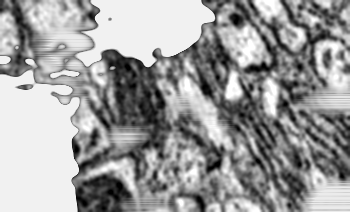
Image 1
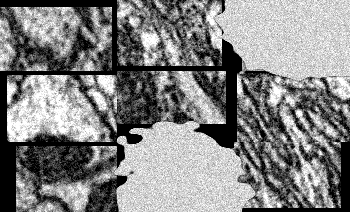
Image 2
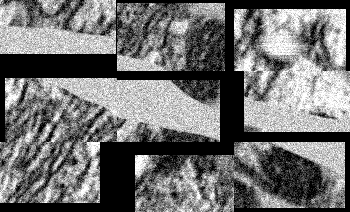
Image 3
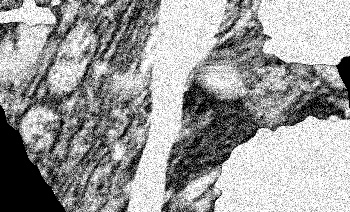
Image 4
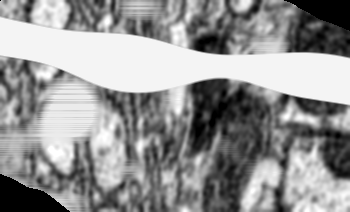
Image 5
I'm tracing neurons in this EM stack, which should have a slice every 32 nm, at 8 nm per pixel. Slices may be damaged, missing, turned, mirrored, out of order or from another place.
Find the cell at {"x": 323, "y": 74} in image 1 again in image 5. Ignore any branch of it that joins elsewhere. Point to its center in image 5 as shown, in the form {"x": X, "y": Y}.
{"x": 48, "y": 13}

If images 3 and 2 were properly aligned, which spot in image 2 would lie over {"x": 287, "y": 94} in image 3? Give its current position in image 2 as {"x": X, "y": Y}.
{"x": 74, "y": 116}

